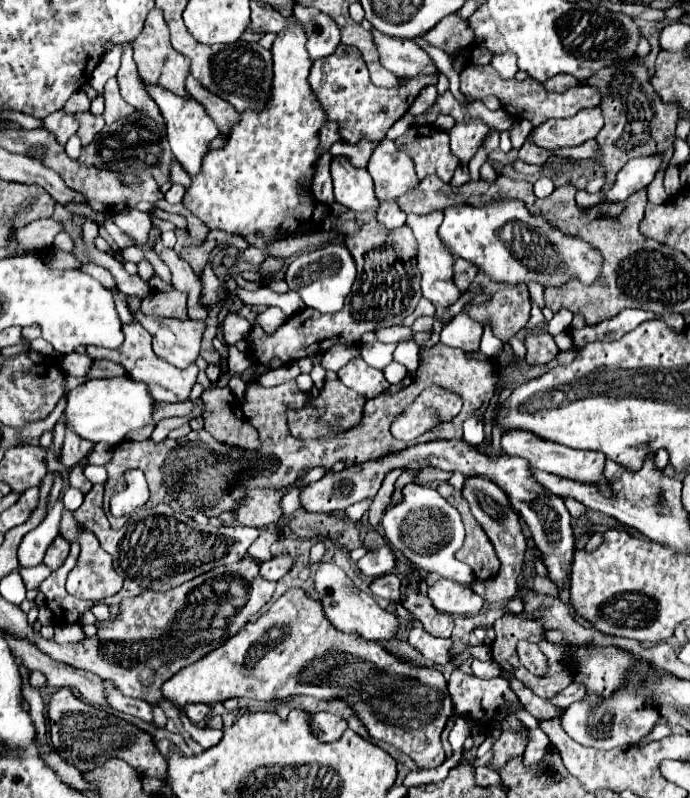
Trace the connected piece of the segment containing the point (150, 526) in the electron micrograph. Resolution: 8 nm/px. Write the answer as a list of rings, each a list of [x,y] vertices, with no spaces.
[[[94,484],[92,490],[86,494],[84,504],[74,512],[74,518],[78,520],[80,528],[86,528],[88,532],[92,532],[100,546],[114,558],[114,568],[116,572],[124,578],[124,588],[112,596],[112,598],[104,599],[99,602],[107,606],[120,604],[124,598],[128,596],[138,596],[144,590],[154,590],[154,592],[162,592],[162,590],[170,590],[174,586],[180,586],[216,566],[224,566],[224,564],[232,564],[238,562],[246,556],[250,544],[257,539],[261,530],[248,526],[222,526],[222,524],[206,524],[202,528],[202,524],[196,524],[192,518],[188,518],[186,514],[176,512],[172,506],[152,506],[152,508],[140,508],[136,512],[136,522],[130,520],[126,522],[120,530],[112,530],[108,524],[108,518],[104,514],[102,508],[102,500],[104,498],[104,484]]]

